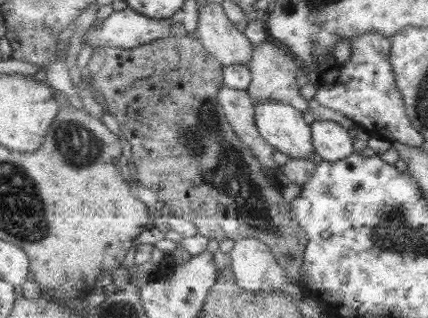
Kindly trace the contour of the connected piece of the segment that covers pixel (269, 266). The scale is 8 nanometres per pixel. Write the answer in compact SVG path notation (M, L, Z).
M252 237L237 240L230 256L233 260L230 267L235 272L237 283L245 289L278 290L294 298L302 298L302 287L288 278L270 246L263 240Z

